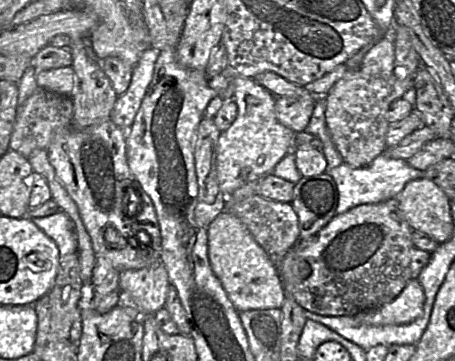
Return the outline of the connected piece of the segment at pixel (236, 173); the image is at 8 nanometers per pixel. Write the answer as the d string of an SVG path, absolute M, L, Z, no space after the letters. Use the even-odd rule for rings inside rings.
M237 76L233 80L234 101L238 114L232 125L221 133L217 149L217 180L222 192L229 196L245 184L261 180L293 150L296 133L276 118L276 96L252 78Z

